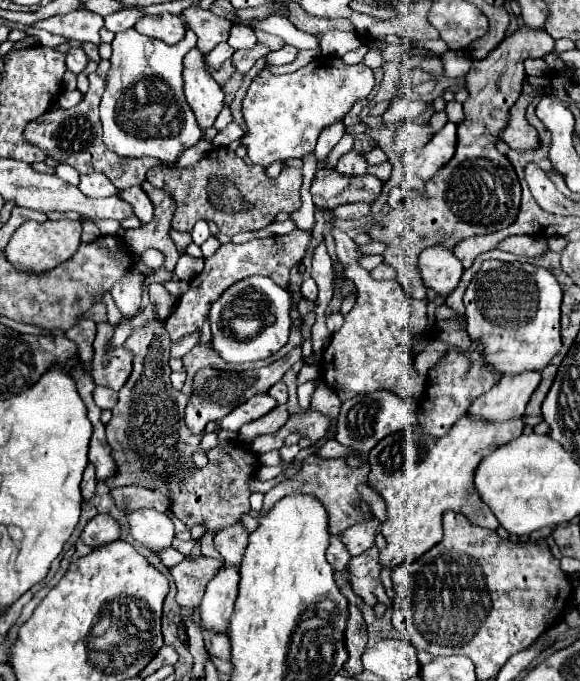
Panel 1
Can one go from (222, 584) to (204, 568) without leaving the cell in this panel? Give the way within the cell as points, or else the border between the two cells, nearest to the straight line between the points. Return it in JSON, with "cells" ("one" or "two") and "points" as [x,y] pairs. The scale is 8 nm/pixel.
{"cells":"two","points":[[198,608],[201,604],[201,601],[203,600],[207,585],[214,579],[214,576],[217,576],[217,573],[225,565]]}

